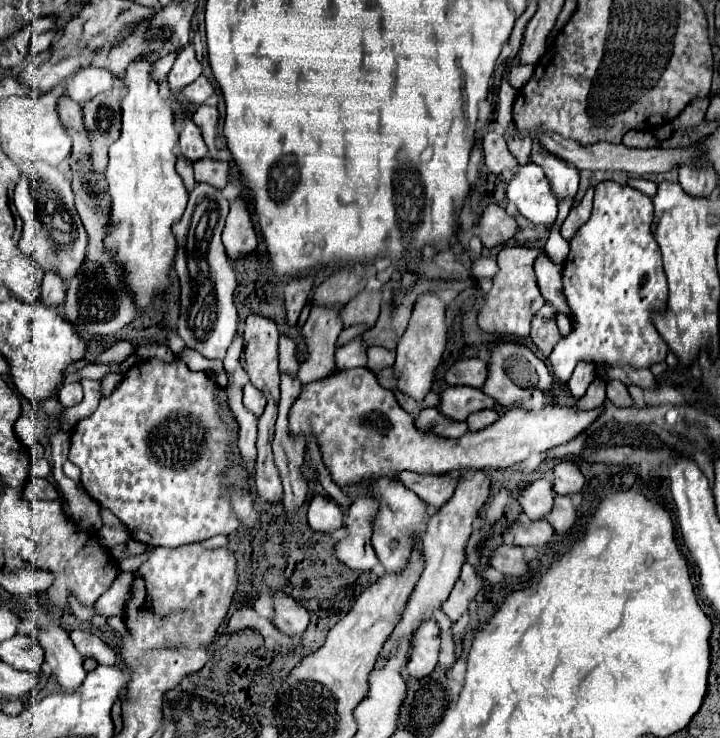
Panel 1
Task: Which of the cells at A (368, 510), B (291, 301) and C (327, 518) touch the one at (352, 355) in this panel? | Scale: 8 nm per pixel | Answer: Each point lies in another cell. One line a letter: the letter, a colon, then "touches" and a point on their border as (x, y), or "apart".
A: apart
B: apart
C: apart

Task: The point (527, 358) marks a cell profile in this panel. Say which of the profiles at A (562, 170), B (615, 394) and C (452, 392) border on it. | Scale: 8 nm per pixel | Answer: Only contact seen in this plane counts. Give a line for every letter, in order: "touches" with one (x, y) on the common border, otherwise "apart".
A: apart
B: apart
C: touches (492, 396)

